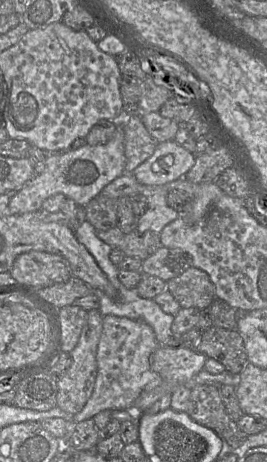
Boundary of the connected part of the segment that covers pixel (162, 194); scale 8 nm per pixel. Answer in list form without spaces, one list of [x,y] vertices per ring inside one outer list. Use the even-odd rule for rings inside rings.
[[[159,186],[148,197],[148,209],[139,218],[137,231],[161,233],[163,228],[179,217],[179,213],[167,204],[168,191]]]

